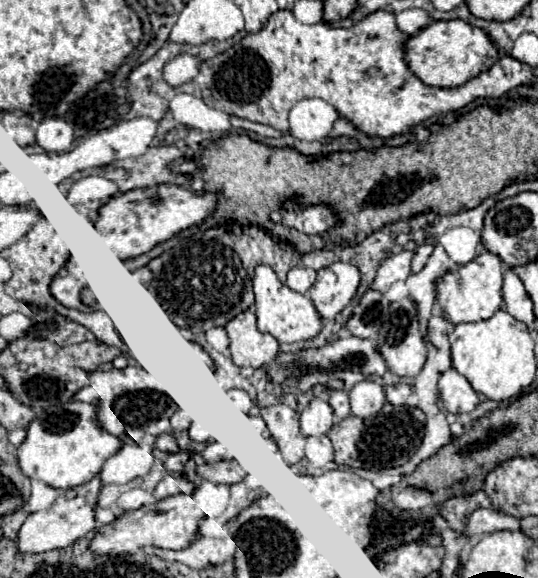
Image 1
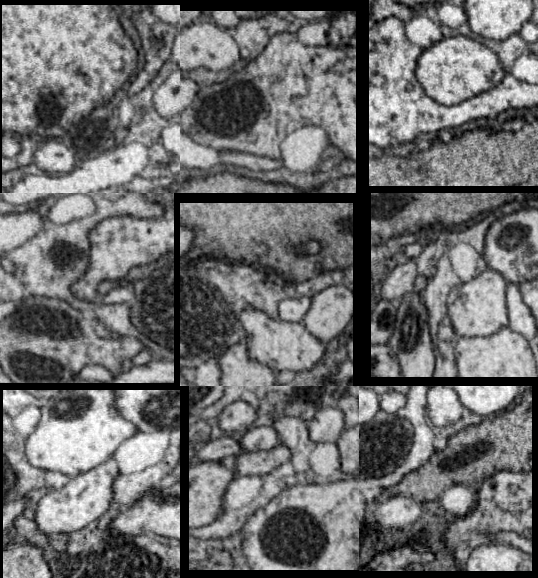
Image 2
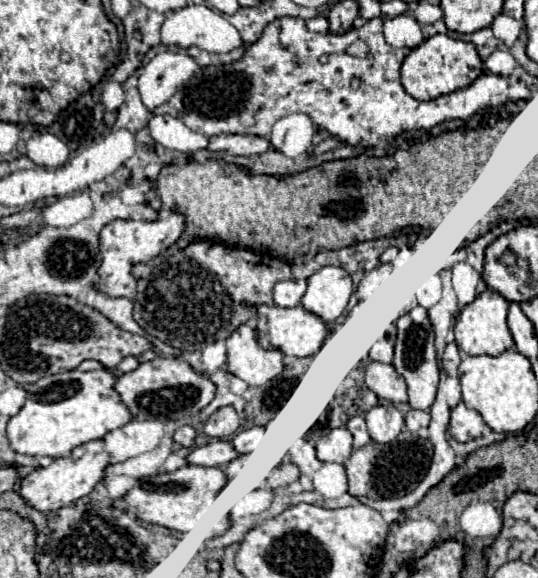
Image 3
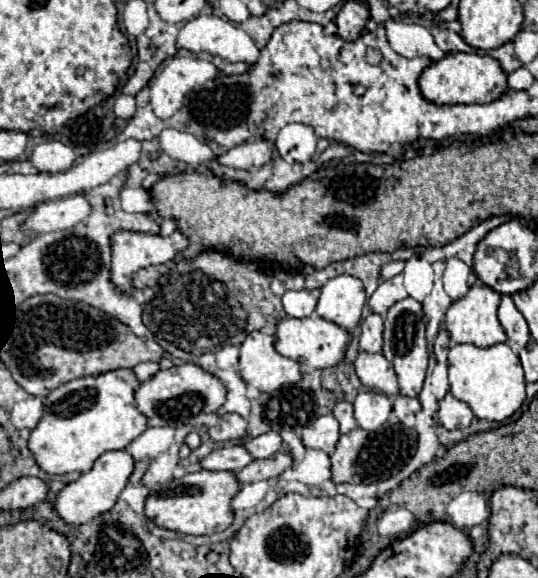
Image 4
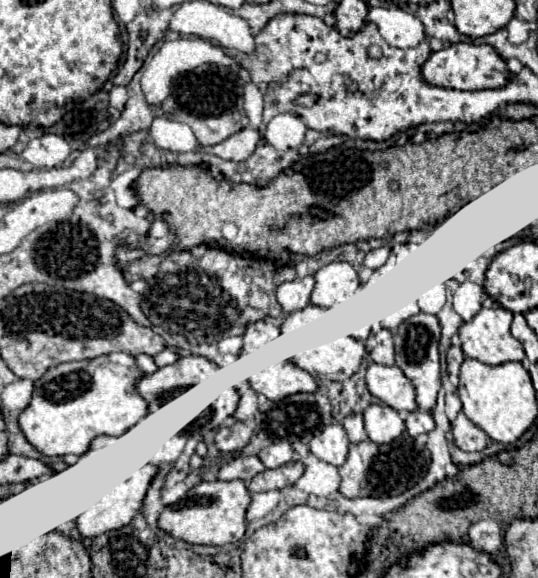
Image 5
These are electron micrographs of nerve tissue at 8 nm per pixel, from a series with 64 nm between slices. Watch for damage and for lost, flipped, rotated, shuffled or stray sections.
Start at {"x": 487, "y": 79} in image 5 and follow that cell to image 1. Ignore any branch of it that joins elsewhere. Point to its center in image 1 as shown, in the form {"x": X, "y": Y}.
{"x": 448, "y": 53}

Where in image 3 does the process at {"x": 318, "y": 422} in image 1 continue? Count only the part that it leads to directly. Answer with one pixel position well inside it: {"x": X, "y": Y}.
{"x": 337, "y": 446}

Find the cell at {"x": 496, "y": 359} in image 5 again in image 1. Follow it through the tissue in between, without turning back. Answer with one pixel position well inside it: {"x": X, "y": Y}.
{"x": 474, "y": 292}

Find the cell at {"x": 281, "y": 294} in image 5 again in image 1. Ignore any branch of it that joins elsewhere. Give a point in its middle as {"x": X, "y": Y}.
{"x": 300, "y": 280}

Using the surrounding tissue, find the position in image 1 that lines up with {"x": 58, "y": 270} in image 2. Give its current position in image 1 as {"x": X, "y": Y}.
{"x": 48, "y": 271}

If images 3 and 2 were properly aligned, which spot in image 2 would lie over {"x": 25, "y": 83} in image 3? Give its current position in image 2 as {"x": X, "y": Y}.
{"x": 41, "y": 99}

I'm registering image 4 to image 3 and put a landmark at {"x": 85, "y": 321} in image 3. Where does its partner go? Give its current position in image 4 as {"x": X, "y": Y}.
{"x": 92, "y": 326}

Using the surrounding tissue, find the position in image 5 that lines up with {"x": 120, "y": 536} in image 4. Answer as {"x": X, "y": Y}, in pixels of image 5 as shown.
{"x": 130, "y": 552}

